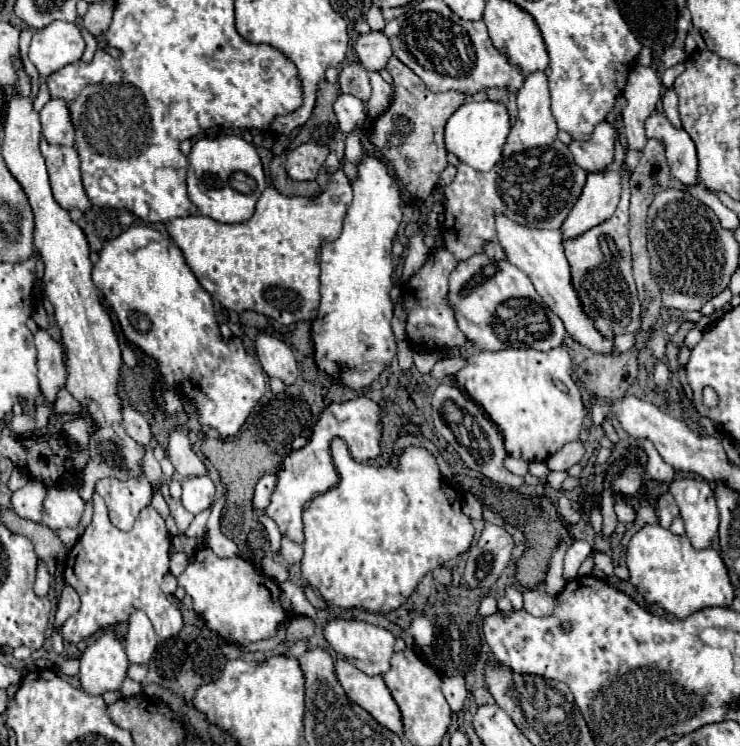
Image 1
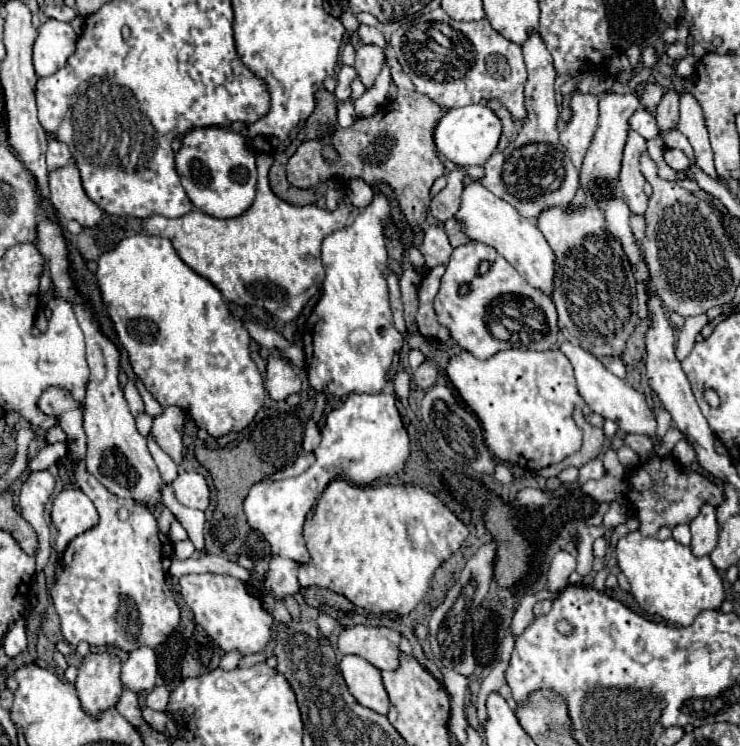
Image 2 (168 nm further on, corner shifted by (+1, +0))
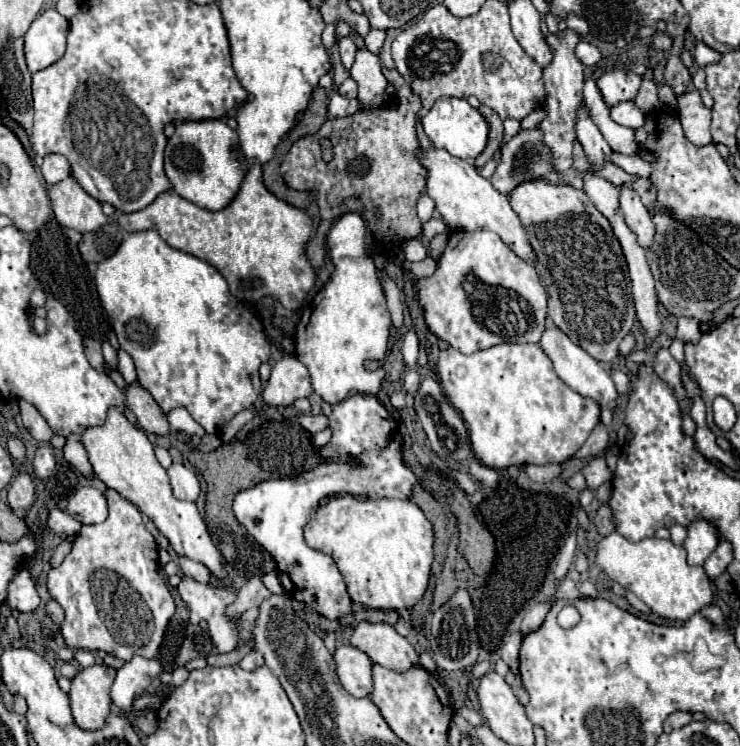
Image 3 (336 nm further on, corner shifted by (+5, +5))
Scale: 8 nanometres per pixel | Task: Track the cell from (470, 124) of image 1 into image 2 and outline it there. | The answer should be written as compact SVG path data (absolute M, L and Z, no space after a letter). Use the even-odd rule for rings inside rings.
M467 105L459 109L447 109L435 127L435 145L457 167L485 165L497 149L501 137L501 119L487 105Z

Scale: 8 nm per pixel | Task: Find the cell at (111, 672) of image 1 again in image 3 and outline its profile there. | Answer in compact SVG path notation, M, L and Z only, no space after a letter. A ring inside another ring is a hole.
M95 664L81 670L71 682L73 720L83 730L101 730L111 712L109 690L115 680L115 670L105 664Z

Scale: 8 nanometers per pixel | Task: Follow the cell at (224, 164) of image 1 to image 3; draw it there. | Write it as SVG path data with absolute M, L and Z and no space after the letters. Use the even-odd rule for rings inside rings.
M223 120L181 122L165 148L165 174L173 190L185 200L205 210L221 210L239 192L245 176L243 160L231 150L237 144L237 132Z

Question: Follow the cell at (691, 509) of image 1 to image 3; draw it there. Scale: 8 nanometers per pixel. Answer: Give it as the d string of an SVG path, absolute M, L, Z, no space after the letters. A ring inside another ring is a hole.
M695 520L687 528L687 540L683 548L687 550L687 562L691 566L703 566L703 562L709 558L709 554L717 548L719 536L717 530L707 520Z

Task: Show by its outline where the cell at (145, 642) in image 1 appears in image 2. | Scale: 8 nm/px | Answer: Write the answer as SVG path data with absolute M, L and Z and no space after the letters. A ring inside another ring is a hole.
M143 645L143 647L137 647L129 653L129 659L123 663L121 681L127 689L143 693L143 691L153 689L155 675L157 675L155 651L147 645Z

